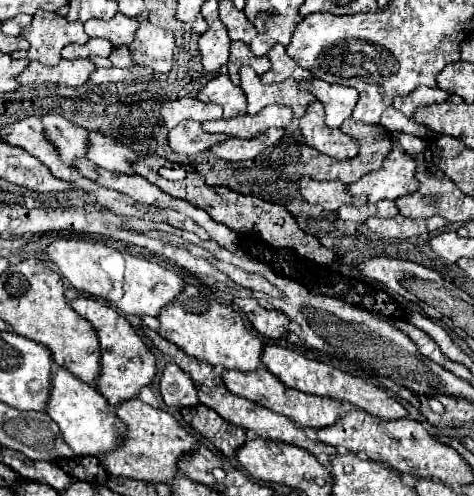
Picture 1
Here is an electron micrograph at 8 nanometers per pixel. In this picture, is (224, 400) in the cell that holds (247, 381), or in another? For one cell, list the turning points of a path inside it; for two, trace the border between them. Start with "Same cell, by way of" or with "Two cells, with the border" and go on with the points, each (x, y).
Two cells, with the border (220, 372), (221, 378), (231, 394), (255, 402), (255, 404), (259, 404), (263, 408), (277, 412), (277, 414), (287, 416), (295, 424)

